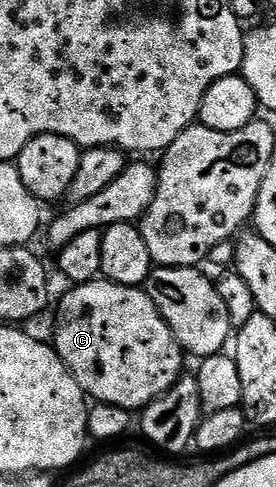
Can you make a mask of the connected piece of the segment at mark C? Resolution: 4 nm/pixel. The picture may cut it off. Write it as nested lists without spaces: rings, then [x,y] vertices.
[[[95,279],[71,290],[58,305],[52,344],[87,398],[141,411],[183,376],[184,350],[145,288]]]

